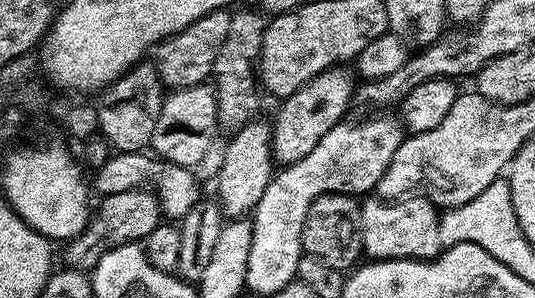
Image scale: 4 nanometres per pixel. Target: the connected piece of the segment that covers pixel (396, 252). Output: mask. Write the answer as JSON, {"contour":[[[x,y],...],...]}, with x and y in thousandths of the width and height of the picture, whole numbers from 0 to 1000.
{"contour":[[[781,648],[735,674],[692,664],[673,691],[677,839],[686,872],[817,869],[826,852],[830,832],[819,752],[822,708],[802,668]]]}

